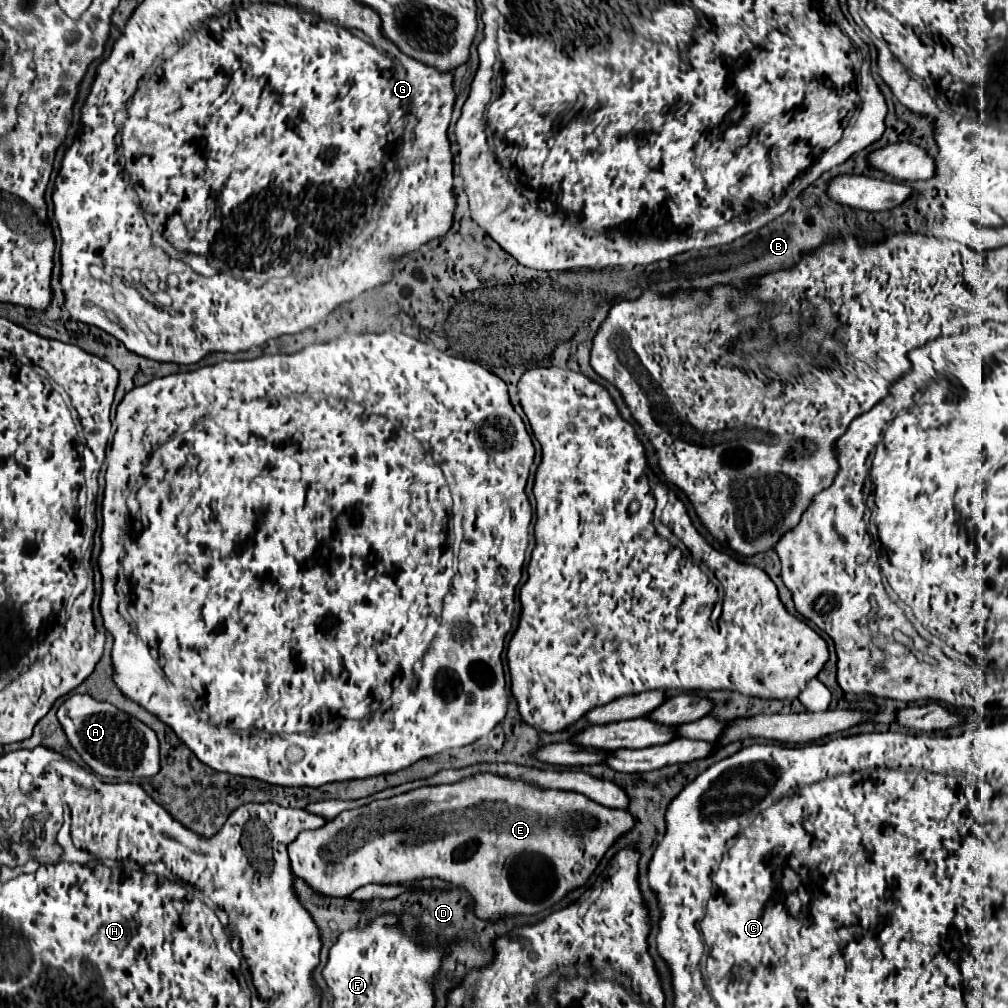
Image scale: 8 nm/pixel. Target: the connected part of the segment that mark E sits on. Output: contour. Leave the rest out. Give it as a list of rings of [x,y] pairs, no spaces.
[[[478,772],[474,776],[468,776],[460,782],[454,784],[440,784],[440,786],[422,786],[416,790],[410,790],[406,794],[394,796],[394,798],[386,798],[386,800],[374,800],[366,806],[354,808],[354,810],[344,810],[340,812],[340,816],[336,816],[334,820],[330,820],[324,828],[318,830],[306,830],[298,836],[298,840],[294,840],[294,844],[288,844],[288,858],[290,858],[290,866],[292,866],[292,876],[304,880],[316,894],[320,896],[328,896],[328,898],[346,898],[350,896],[356,888],[366,886],[366,884],[400,884],[406,880],[420,880],[420,878],[442,878],[452,882],[454,886],[464,888],[474,900],[476,900],[476,918],[480,920],[488,920],[488,922],[500,922],[508,916],[534,916],[542,910],[552,908],[554,904],[558,904],[568,892],[584,886],[588,882],[588,878],[592,876],[592,872],[596,870],[598,862],[604,858],[606,850],[626,832],[630,832],[634,828],[636,820],[628,810],[614,810],[614,808],[606,808],[602,804],[592,802],[590,798],[586,798],[584,794],[578,792],[566,792],[566,790],[552,790],[552,788],[538,788],[532,784],[526,784],[524,780],[516,780],[516,778],[508,778],[508,776],[498,776],[492,772]]]

